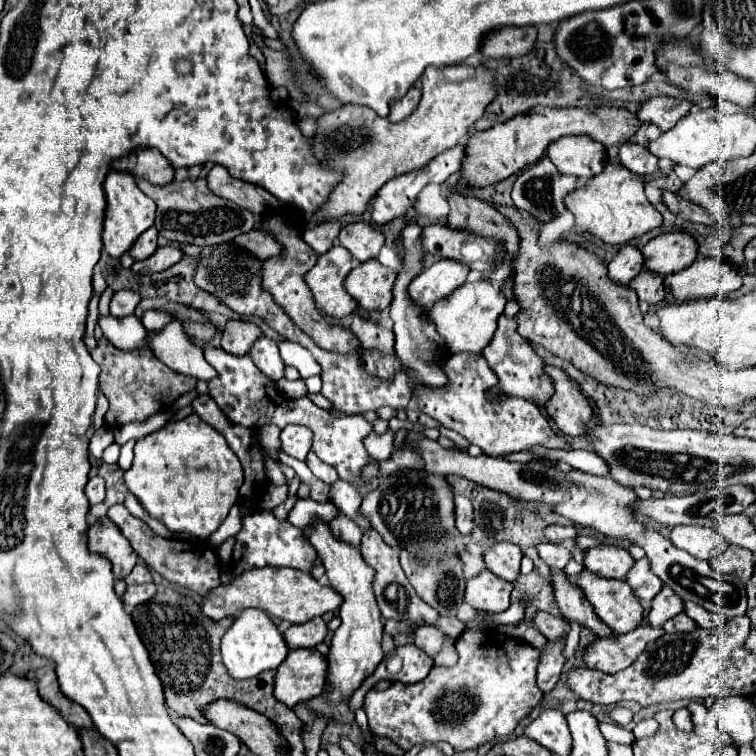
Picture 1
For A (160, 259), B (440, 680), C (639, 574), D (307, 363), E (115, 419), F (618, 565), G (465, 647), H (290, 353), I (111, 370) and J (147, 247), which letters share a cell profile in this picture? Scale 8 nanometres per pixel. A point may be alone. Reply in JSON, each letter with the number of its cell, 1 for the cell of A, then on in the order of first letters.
{"A":1,"B":2,"C":3,"D":4,"E":5,"F":6,"G":2,"H":4,"I":5,"J":7}

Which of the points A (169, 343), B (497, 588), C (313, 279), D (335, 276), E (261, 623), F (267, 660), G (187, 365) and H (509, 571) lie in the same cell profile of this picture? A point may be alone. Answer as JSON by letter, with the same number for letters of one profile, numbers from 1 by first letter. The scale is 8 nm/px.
{"A":1,"B":2,"C":3,"D":3,"E":4,"F":4,"G":1,"H":5}

